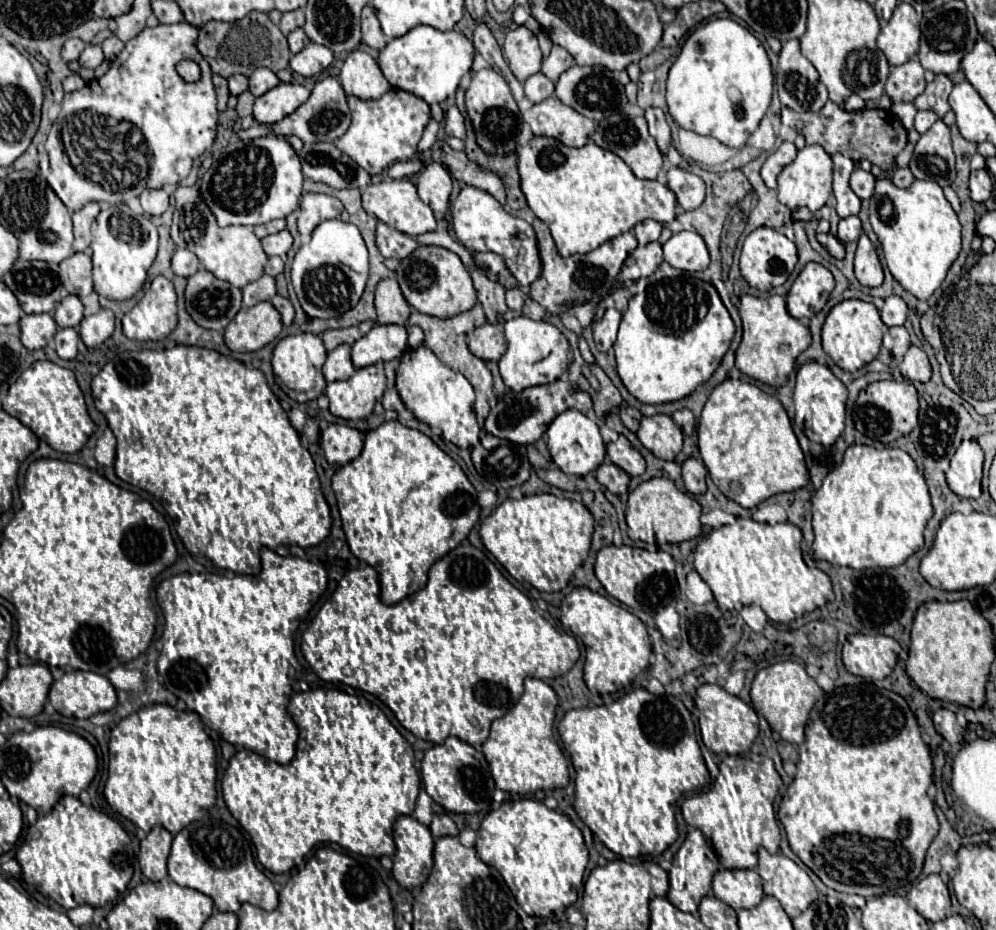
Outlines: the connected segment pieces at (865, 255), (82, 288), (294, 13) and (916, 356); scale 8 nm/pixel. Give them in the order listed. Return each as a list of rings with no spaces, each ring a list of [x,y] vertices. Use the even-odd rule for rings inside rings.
[[[861,234],[859,238],[859,246],[855,252],[855,276],[863,286],[869,288],[883,284],[883,268],[877,250],[867,238],[867,234]]]
[[[77,252],[71,258],[59,264],[59,278],[69,294],[79,298],[93,292],[93,278],[91,278],[91,256],[85,252]]]
[[[291,10],[291,12],[283,14],[279,28],[281,28],[283,34],[289,34],[291,30],[295,30],[295,28],[299,28],[303,24],[305,24],[305,12],[303,10]]]
[[[911,346],[909,352],[905,354],[903,362],[901,362],[901,374],[909,380],[919,380],[919,382],[927,382],[931,378],[931,364],[929,364],[929,358],[927,354],[917,348],[917,346]]]

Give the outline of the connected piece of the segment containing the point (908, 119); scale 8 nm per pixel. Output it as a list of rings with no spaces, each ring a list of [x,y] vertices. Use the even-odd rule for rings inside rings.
[[[907,102],[907,104],[893,104],[891,110],[893,110],[893,114],[901,120],[901,124],[903,124],[905,128],[911,128],[911,126],[913,126],[913,120],[915,120],[917,110],[915,110],[915,106],[913,106],[911,102]]]

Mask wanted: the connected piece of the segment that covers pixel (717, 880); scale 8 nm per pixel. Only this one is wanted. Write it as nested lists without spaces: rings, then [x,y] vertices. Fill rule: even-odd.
[[[717,870],[713,876],[713,894],[733,910],[755,908],[765,892],[761,876],[755,870]]]

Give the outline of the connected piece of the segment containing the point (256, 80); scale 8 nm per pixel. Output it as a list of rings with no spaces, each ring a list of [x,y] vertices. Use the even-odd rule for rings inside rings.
[[[259,68],[255,70],[255,74],[249,76],[249,92],[253,96],[263,96],[267,90],[275,88],[277,84],[279,84],[279,78],[267,68]]]

